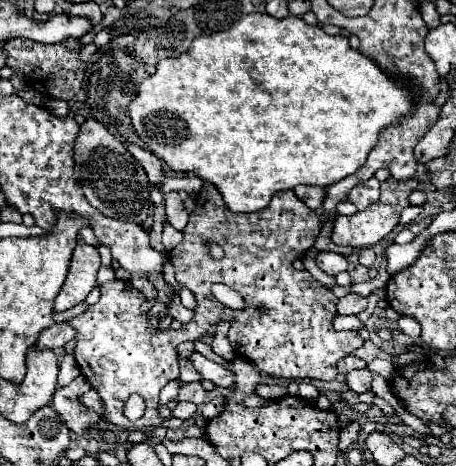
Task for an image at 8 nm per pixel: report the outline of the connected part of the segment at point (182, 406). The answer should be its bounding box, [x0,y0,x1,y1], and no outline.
[172,402,198,420]

